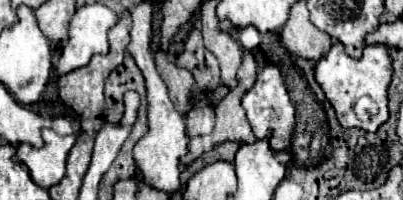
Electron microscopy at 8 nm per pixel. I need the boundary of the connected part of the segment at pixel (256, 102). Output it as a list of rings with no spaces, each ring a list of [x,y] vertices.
[[[268,64],[260,70],[254,88],[242,98],[242,106],[246,110],[246,116],[252,124],[256,138],[268,138],[270,148],[274,152],[290,148],[292,132],[294,132],[294,126],[296,126],[296,108],[294,108],[294,104],[288,96],[288,88],[284,84],[284,78],[282,78],[278,66]]]

